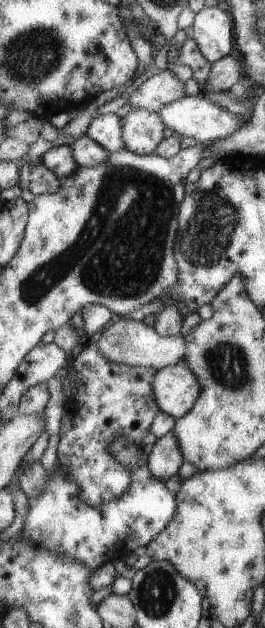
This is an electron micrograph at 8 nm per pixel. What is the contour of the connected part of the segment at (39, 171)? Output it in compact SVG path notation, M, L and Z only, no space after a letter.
M26 163L21 168L20 188L28 188L35 196L54 194L61 188L59 175L44 163Z

